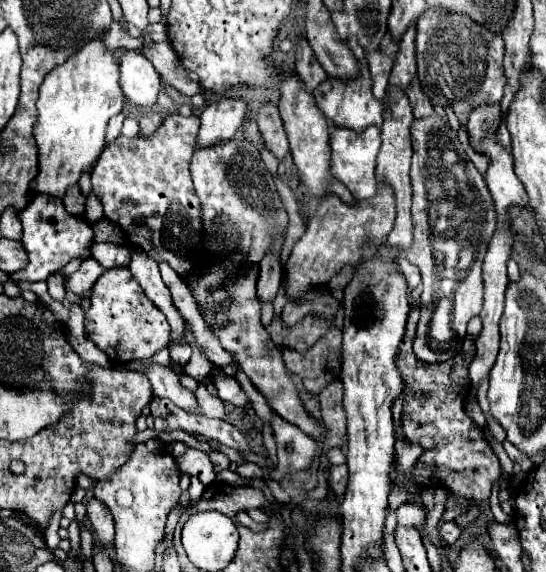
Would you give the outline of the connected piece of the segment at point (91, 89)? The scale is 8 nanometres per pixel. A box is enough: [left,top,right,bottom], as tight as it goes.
[32,41,124,197]

